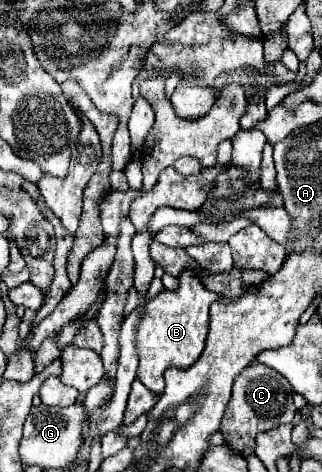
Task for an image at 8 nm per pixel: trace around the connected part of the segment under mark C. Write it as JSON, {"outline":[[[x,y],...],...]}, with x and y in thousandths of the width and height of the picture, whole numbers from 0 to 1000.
{"outline":[[[783,769],[727,807],[720,841],[714,841],[714,854],[702,862],[702,879],[696,879],[689,900],[683,900],[683,917],[696,922],[702,943],[720,956],[752,964],[764,951],[795,947],[801,917],[845,913],[882,896],[907,896],[913,875],[919,875],[919,862],[907,854],[901,811],[851,782],[820,778],[807,769]]]}

